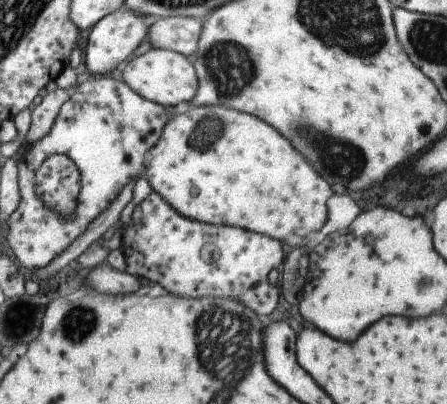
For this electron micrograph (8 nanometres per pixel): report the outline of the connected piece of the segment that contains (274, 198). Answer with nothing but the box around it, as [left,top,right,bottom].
[142,105,329,240]

